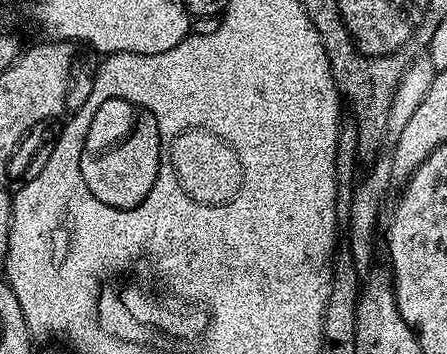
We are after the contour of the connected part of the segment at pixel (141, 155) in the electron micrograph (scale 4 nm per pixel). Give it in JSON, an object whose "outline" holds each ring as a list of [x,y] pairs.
{"outline":[[[143,116],[143,118],[139,118],[135,136],[131,138],[131,142],[125,148],[121,148],[119,152],[115,152],[113,156],[107,156],[103,160],[91,160],[91,156],[85,158],[83,174],[89,184],[89,186],[85,186],[85,190],[93,198],[93,202],[99,206],[105,206],[111,210],[127,210],[127,208],[139,204],[147,196],[147,192],[153,184],[155,166],[157,166],[157,130],[155,130],[153,118]]]}

